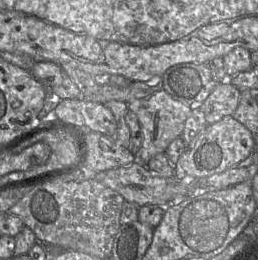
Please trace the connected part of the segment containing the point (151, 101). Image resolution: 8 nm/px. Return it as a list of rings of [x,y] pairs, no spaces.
[[[160,91],[125,103],[127,110],[136,117],[140,126],[141,147],[135,154],[135,161],[146,165],[154,155],[164,152],[169,143],[181,135],[181,116],[185,104]]]

